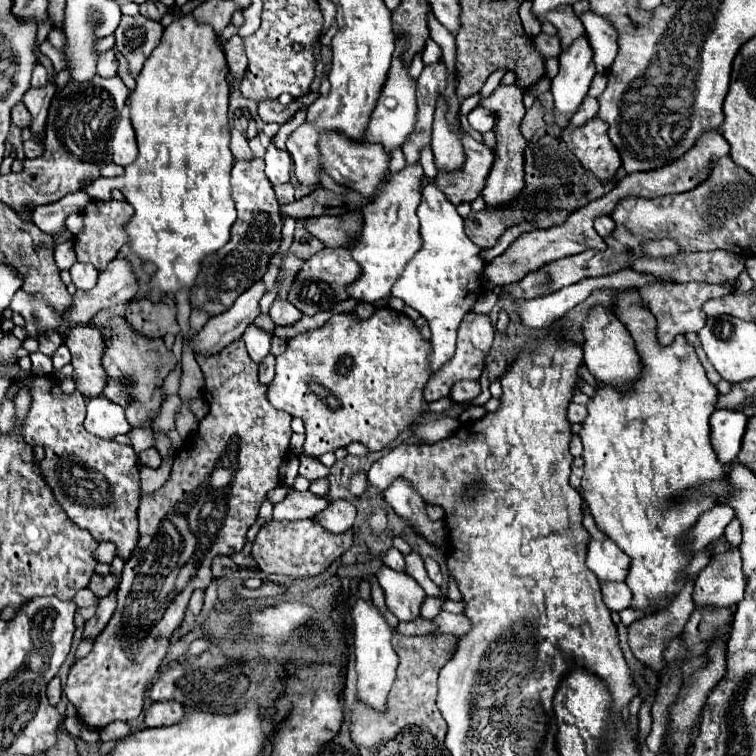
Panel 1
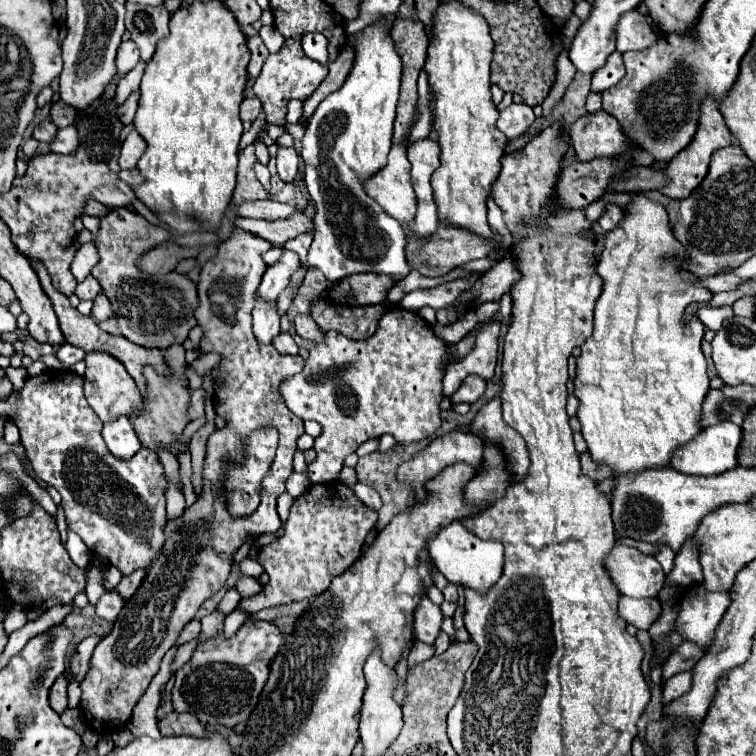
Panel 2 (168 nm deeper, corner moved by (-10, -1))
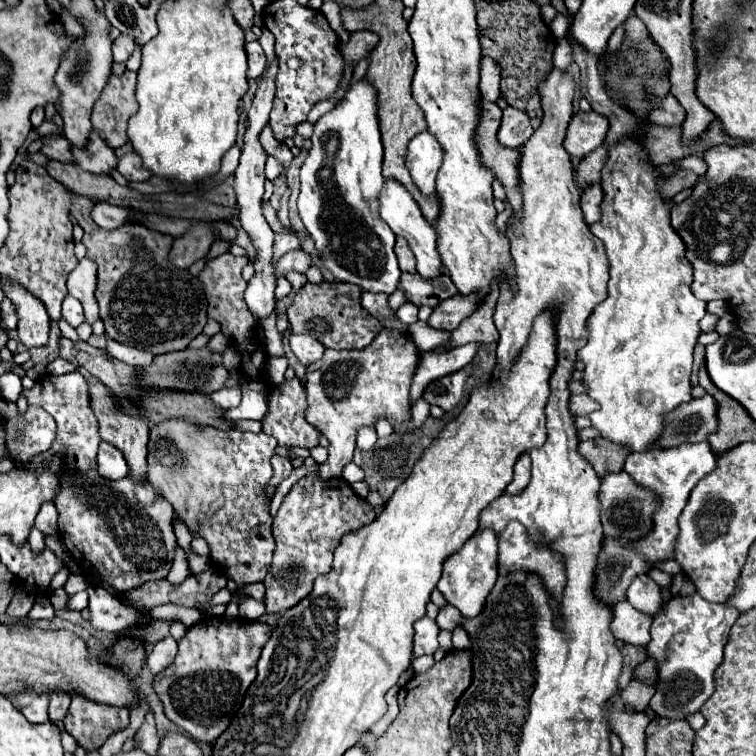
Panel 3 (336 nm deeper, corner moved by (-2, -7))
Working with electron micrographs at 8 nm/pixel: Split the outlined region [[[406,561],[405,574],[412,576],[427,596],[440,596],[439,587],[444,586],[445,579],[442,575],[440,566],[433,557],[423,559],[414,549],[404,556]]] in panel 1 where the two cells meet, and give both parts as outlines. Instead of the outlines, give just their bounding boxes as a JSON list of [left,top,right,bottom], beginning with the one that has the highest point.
[[404,549,441,596],[423,557,445,587]]

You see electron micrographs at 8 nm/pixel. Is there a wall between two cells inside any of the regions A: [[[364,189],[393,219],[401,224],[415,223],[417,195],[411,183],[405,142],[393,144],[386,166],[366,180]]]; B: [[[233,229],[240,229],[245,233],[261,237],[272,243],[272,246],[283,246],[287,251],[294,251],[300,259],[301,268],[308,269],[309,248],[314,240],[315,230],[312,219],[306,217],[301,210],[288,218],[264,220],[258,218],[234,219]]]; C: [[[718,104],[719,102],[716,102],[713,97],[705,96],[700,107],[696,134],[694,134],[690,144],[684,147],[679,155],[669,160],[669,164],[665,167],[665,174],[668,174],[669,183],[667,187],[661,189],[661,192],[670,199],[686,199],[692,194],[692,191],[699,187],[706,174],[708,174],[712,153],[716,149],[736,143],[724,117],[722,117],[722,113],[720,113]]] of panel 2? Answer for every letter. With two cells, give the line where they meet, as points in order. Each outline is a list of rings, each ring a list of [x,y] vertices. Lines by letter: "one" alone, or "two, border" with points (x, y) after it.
A: one
B: two, border (312, 232), (302, 232), (290, 238), (283, 246)
C: one

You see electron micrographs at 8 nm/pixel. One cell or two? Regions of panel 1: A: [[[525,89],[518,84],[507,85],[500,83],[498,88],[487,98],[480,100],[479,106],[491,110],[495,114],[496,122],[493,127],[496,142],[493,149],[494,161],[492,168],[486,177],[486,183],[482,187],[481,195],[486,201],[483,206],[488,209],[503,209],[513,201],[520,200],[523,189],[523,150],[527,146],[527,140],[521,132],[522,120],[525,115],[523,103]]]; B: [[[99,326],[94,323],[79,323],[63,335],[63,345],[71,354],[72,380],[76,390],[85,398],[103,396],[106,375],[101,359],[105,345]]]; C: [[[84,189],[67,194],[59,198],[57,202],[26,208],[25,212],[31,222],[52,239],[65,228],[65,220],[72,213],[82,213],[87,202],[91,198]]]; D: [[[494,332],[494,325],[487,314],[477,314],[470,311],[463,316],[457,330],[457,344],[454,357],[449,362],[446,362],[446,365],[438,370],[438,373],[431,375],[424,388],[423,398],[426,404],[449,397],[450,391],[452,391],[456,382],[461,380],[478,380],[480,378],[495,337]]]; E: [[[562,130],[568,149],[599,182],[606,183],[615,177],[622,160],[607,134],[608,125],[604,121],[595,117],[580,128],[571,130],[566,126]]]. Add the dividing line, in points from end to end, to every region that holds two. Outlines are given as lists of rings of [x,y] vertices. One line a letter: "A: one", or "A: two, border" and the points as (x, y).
A: one
B: one
C: one
D: one
E: one

